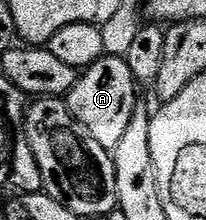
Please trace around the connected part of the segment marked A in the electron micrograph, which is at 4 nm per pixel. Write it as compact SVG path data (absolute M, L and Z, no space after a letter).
M105 54L101 60L83 69L75 86L69 90L66 103L70 114L74 114L74 118L86 126L86 130L90 130L90 138L94 138L98 146L111 150L118 146L122 134L126 134L126 125L130 118L134 118L138 103L136 91L136 79L134 74L130 74L130 66L124 57Z

